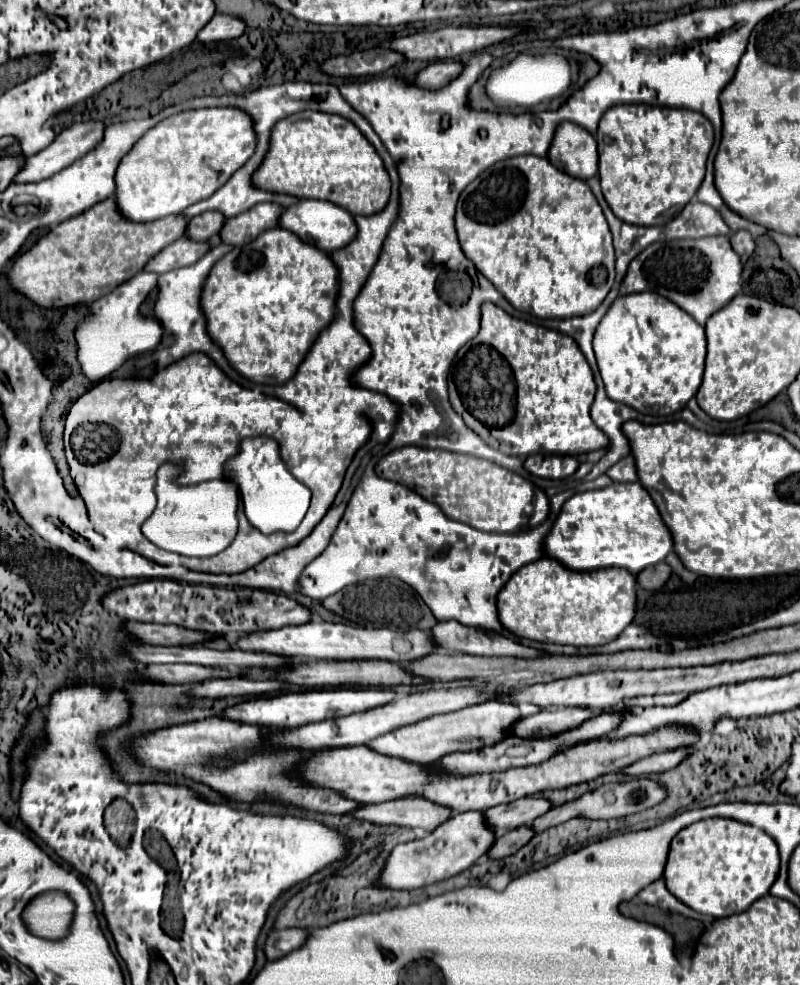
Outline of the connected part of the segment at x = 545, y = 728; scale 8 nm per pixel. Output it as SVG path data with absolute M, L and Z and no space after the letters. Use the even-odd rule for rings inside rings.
M558 708L558 710L542 710L534 716L522 718L516 722L512 734L520 738L550 738L562 732L568 732L596 714L588 708Z

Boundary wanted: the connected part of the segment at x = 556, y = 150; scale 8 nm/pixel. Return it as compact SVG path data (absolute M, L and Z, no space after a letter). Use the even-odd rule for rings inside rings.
M562 122L550 144L548 160L558 170L564 170L580 180L588 180L598 172L596 140L588 134L588 130L572 122Z

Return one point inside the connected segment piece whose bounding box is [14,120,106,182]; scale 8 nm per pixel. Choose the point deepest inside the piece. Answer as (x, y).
(73, 142)

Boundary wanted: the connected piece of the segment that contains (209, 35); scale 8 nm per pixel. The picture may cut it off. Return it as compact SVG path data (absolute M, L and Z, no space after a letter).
M214 14L214 18L200 30L198 42L220 42L242 36L248 30L248 24L242 18L228 14Z

